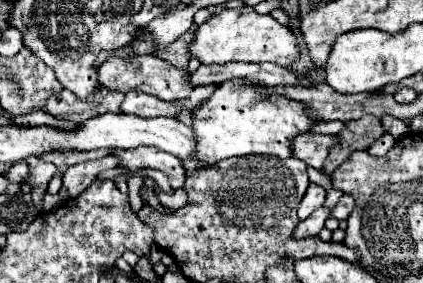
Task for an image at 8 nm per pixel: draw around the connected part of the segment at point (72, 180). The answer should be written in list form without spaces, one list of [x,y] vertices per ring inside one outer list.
[[[108,154],[100,160],[88,160],[88,162],[80,162],[80,164],[74,164],[70,166],[66,172],[64,172],[64,178],[62,178],[62,188],[60,188],[60,198],[62,200],[70,200],[70,198],[76,198],[78,194],[82,194],[92,182],[94,178],[102,172],[102,170],[108,170],[108,168],[116,168],[120,162],[118,156],[114,154]]]

